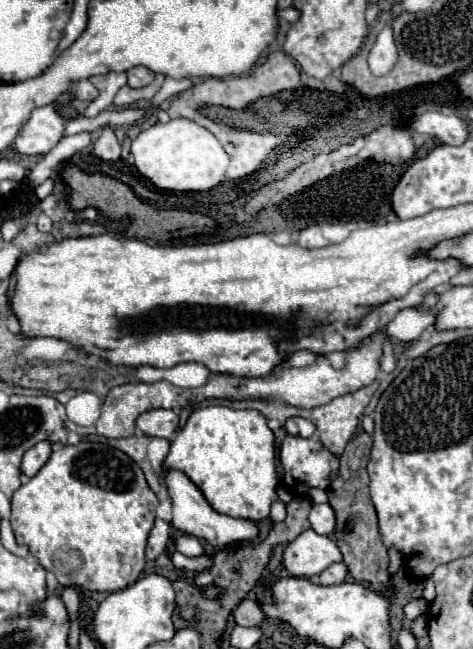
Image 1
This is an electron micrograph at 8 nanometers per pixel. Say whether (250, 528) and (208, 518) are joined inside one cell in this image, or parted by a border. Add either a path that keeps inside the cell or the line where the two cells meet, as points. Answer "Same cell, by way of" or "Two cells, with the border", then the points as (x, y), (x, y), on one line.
Same cell, by way of (229, 525)

